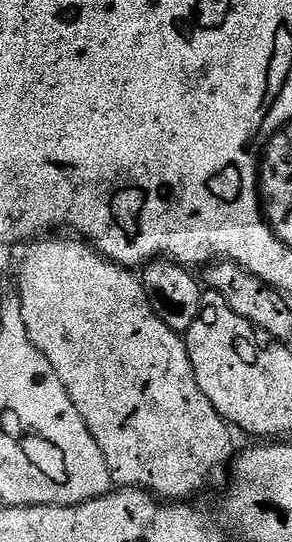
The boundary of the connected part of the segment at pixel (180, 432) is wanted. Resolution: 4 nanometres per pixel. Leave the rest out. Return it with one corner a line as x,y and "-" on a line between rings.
56,237
53,241
37,240
32,243
37,243
37,245
29,247
28,258
24,261
24,278
20,281
19,316
23,317
26,323
26,331
34,343
34,347
38,347
38,351
42,351
42,355
46,355
46,359
50,359
50,365
54,367
58,379
62,379
62,383
72,402
78,407
78,413
82,415
86,427
90,427
90,435
94,435
98,447
102,447
102,455
112,473
113,482
120,487
146,489
149,493
172,503
195,498
192,496
202,492
207,487
208,480
228,460
228,464
233,460
233,430
228,422
218,415
214,403
210,403
210,399
206,399
206,395
202,395
202,387
198,387
198,379
194,375
188,348
184,345
184,337
175,333
170,327
166,327
166,323
162,323
162,319
158,319
148,292
144,290
143,280
137,274
135,277
132,274
135,272
131,268
118,265
115,261
108,260
104,254
96,252
91,244
80,239
75,240
71,241
68,237

